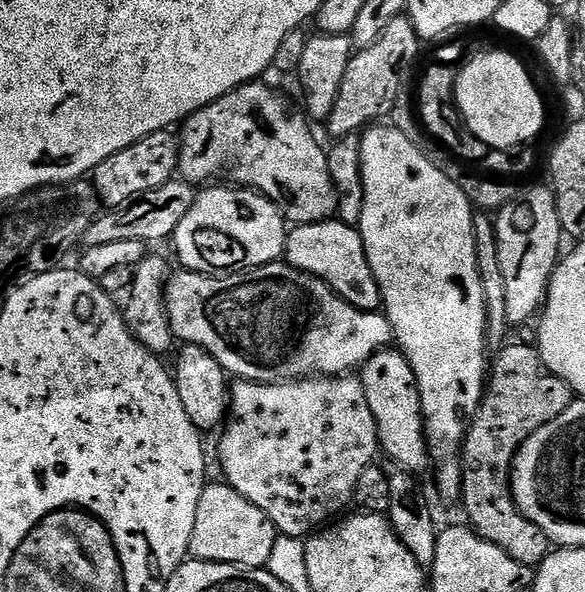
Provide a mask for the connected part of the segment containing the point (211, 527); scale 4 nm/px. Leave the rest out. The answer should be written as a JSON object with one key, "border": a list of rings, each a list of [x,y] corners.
{"border":[[[228,483],[221,485],[206,484],[205,490],[199,495],[199,507],[195,507],[195,531],[191,531],[189,557],[199,561],[218,561],[220,565],[240,565],[242,569],[264,569],[271,559],[271,549],[275,547],[279,536],[277,528],[239,491],[232,489]]]}

